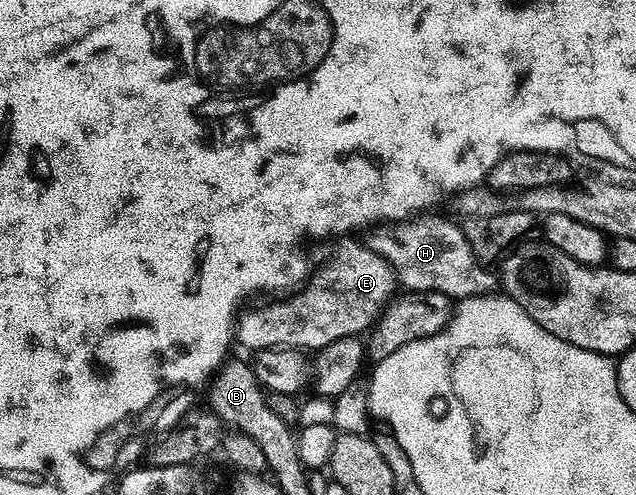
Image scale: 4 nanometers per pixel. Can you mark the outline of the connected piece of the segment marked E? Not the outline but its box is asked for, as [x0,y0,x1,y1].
[235,236,397,351]

